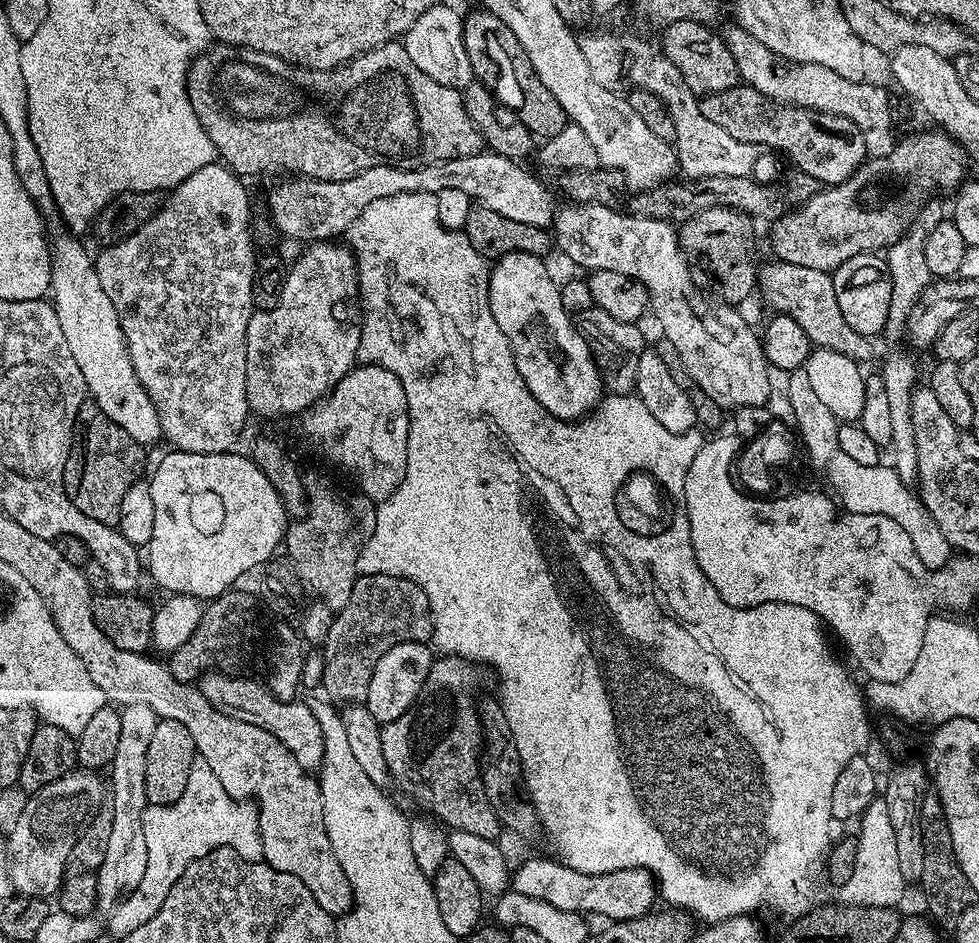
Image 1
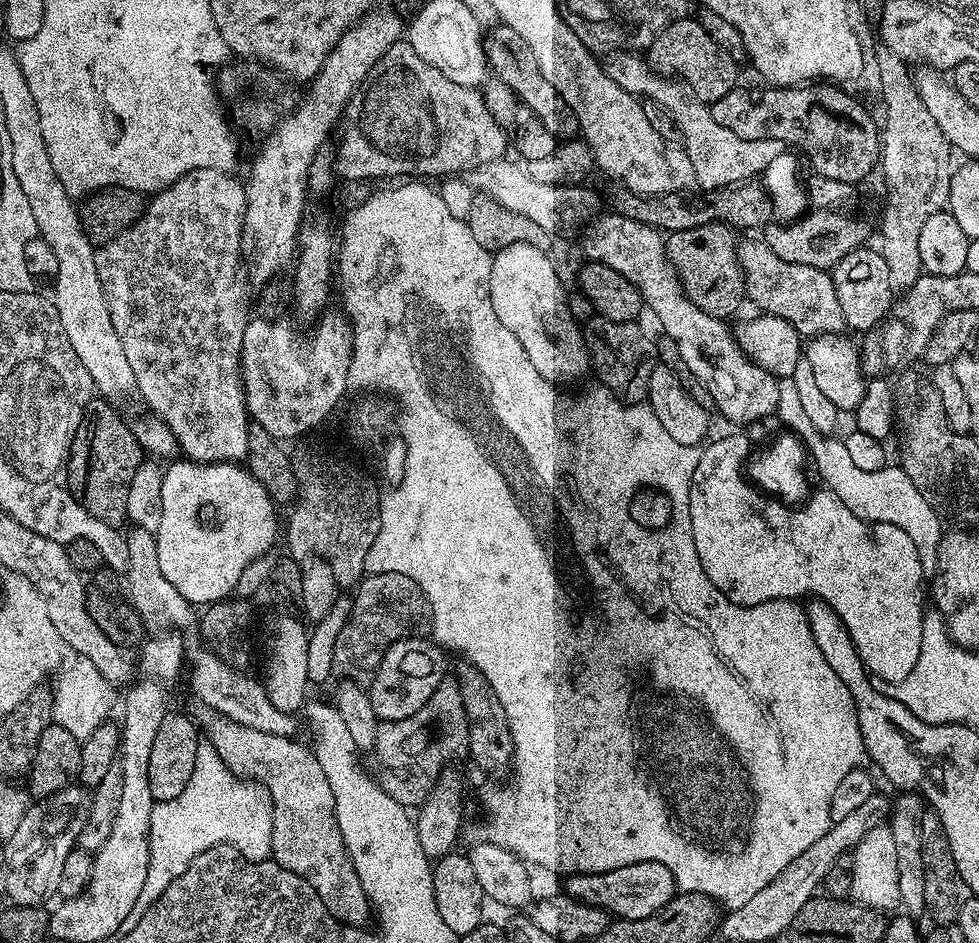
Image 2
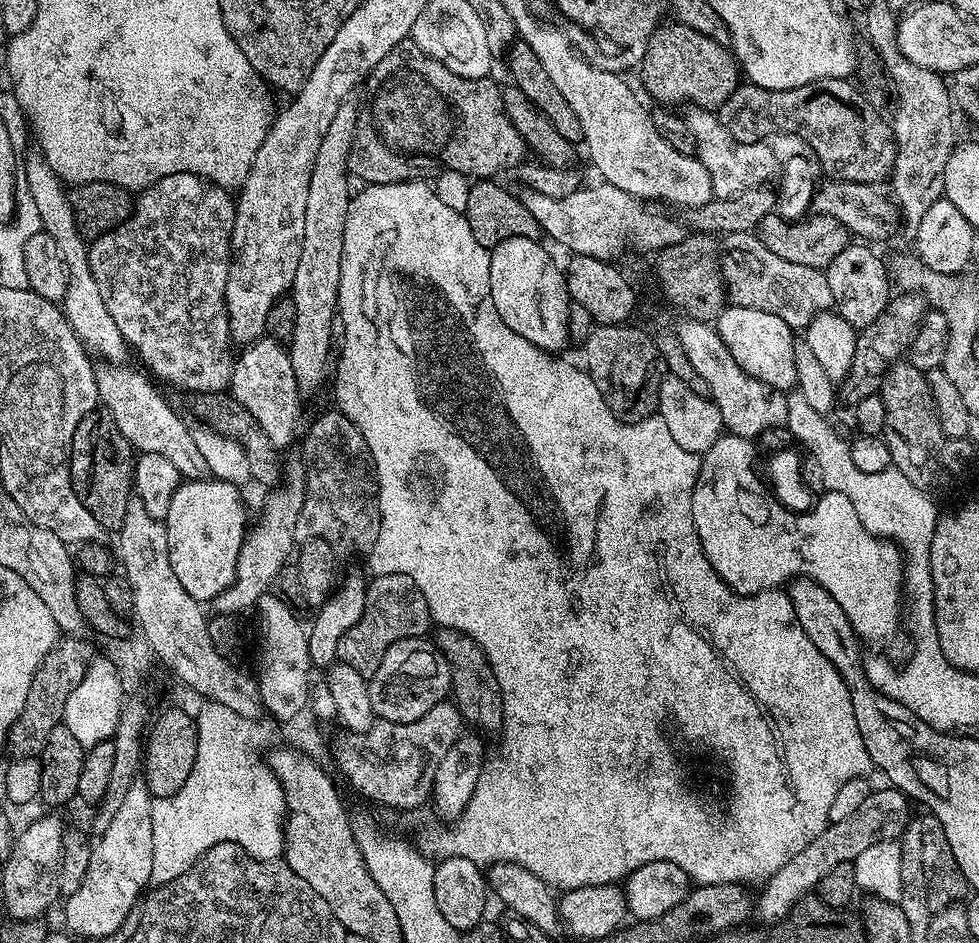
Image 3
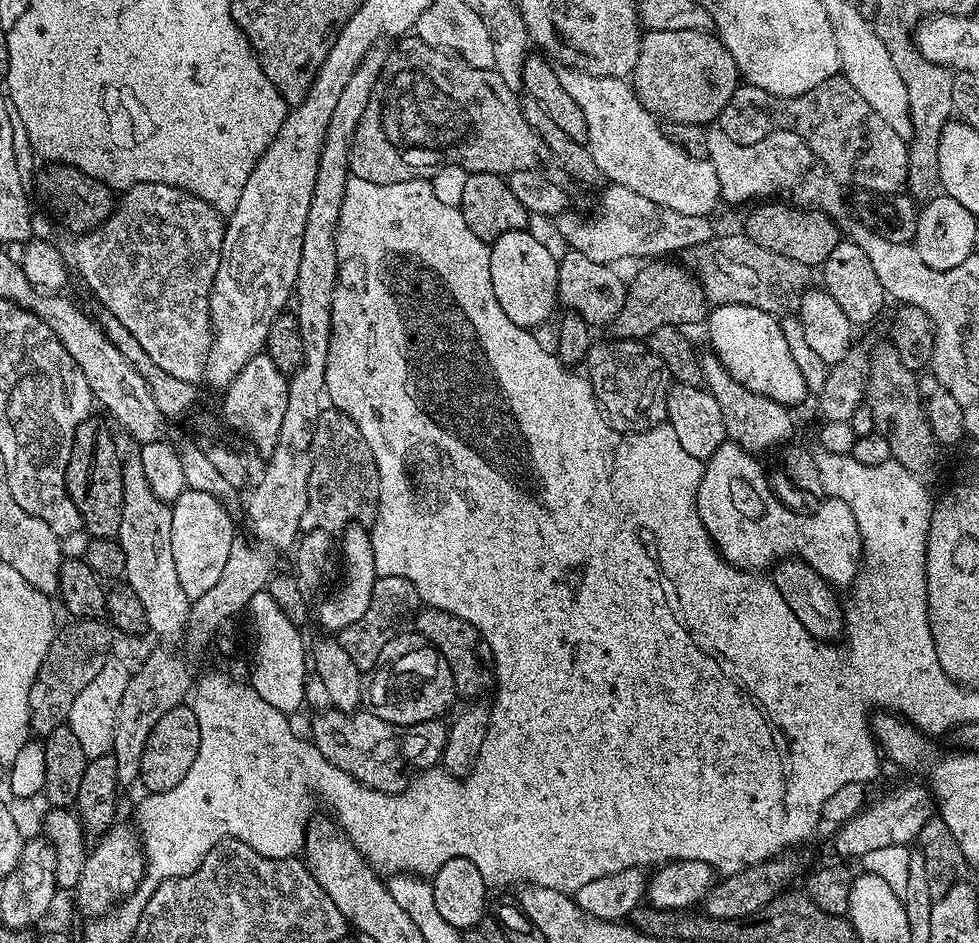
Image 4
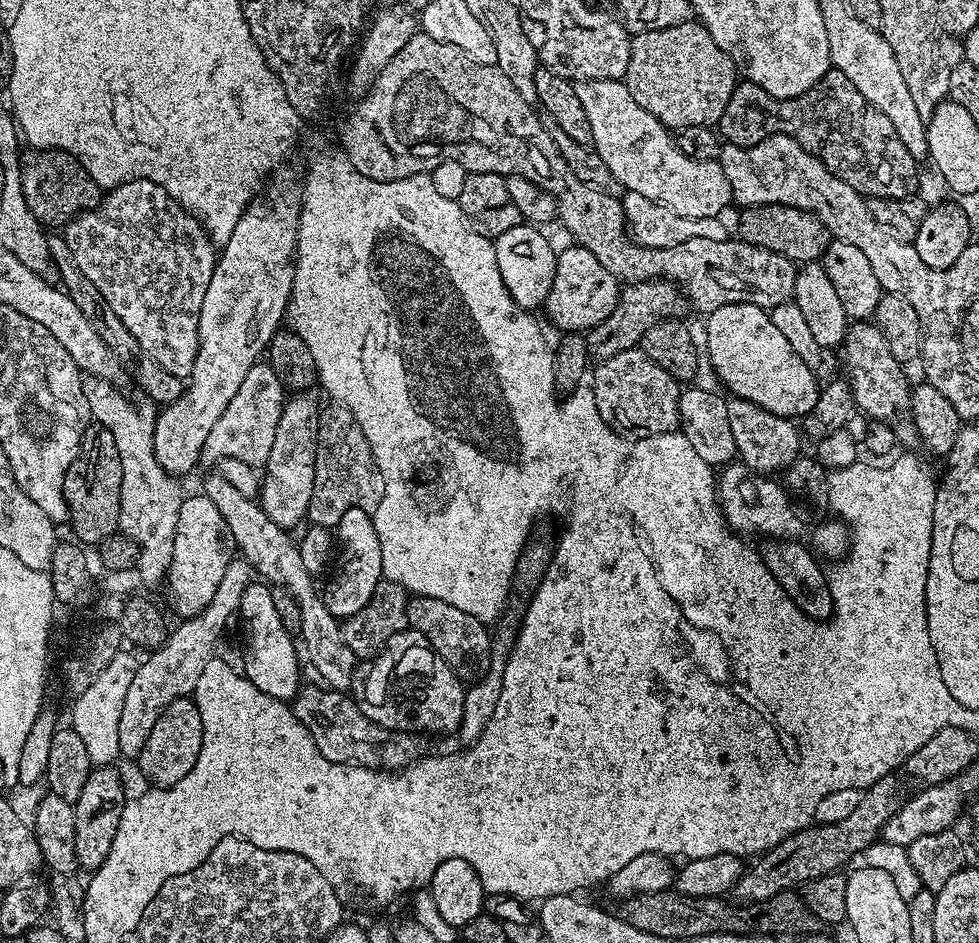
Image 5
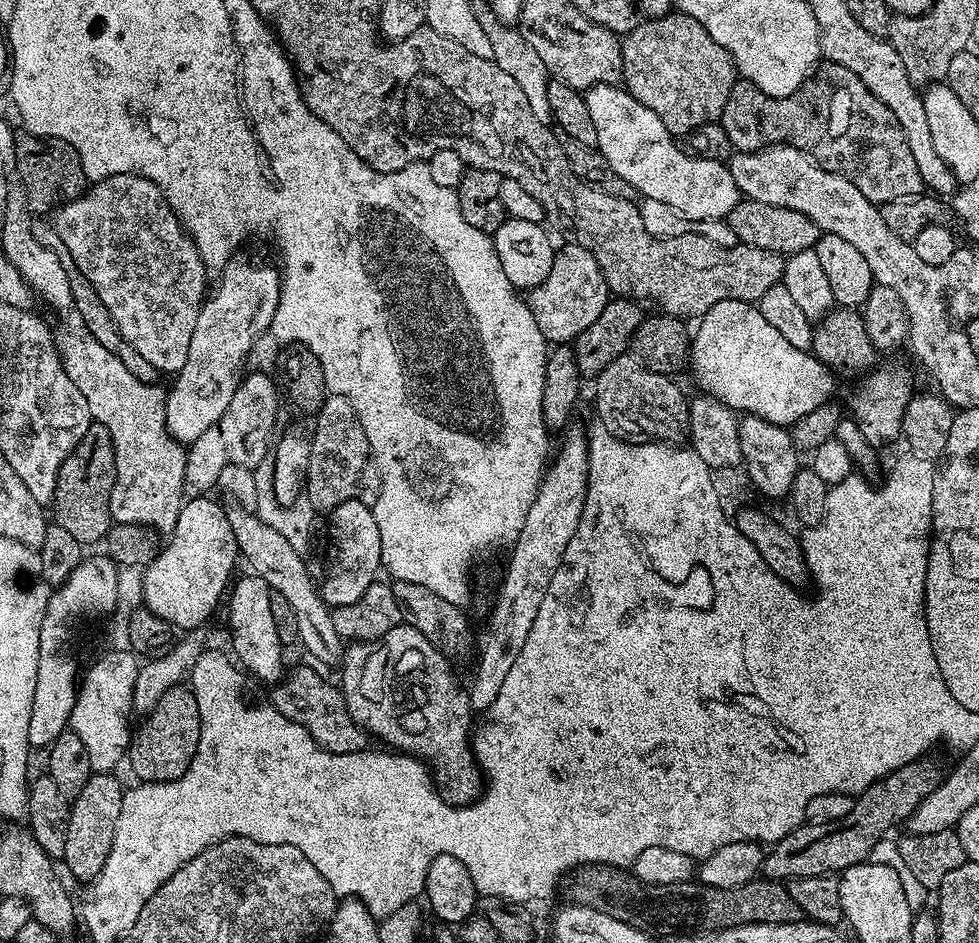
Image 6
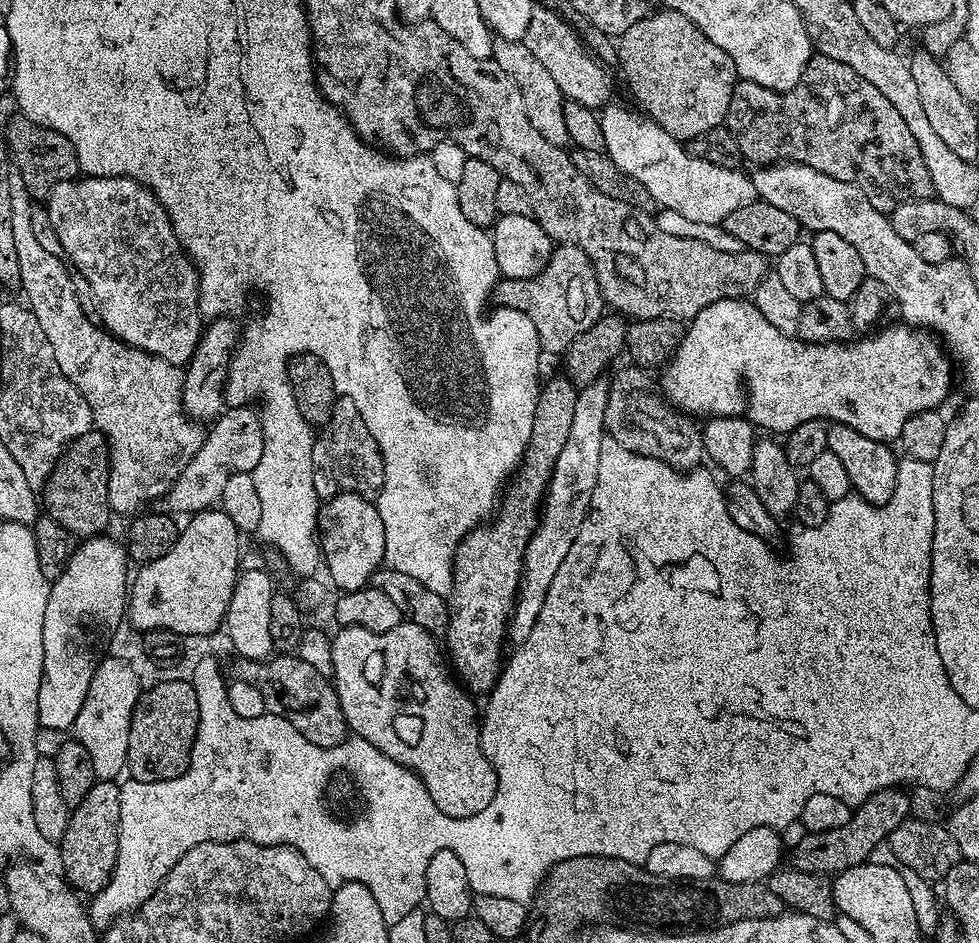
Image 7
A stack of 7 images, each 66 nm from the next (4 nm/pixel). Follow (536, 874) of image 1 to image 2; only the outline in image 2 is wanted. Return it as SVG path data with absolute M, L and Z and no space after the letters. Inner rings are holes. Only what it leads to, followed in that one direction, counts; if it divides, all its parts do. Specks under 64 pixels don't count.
M634 862L630 866L618 866L609 872L578 872L567 877L567 895L583 904L602 908L613 917L622 920L650 918L662 906L666 906L677 895L676 879L672 871L662 862Z

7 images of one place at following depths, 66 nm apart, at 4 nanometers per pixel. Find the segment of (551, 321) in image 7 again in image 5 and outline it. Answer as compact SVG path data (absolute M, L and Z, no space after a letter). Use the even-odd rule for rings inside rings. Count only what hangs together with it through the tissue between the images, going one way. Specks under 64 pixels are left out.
M571 247L557 255L554 282L542 308L548 311L549 318L561 328L561 333L584 334L589 328L598 326L598 322L610 318L620 300L622 284L614 274L610 274L610 270L606 270L606 266L602 266L602 262L598 262L598 258L594 258L594 254L590 254L590 250Z

